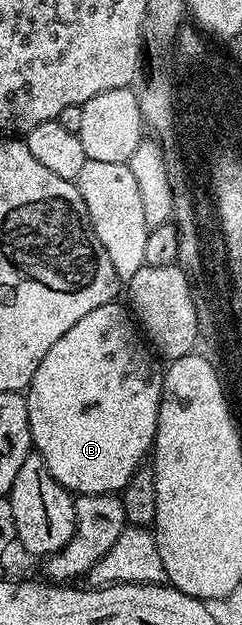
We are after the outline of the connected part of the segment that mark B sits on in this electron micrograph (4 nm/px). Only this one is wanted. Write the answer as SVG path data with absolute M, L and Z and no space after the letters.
M111 302L84 314L84 318L44 354L44 362L36 366L36 374L25 393L33 447L48 466L52 478L72 494L121 493L154 447L164 372L154 365L155 353L144 339L135 317L123 308L118 302Z

